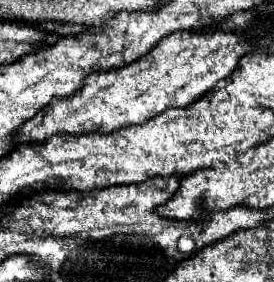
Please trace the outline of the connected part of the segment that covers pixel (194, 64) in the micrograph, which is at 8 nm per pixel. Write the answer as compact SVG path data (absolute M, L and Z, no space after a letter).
M179 30L165 36L151 52L121 68L99 70L85 78L83 90L67 98L53 98L35 118L25 122L19 142L43 142L53 134L113 132L121 126L143 124L167 108L185 108L209 92L219 80L227 78L251 44L237 32L191 32Z

